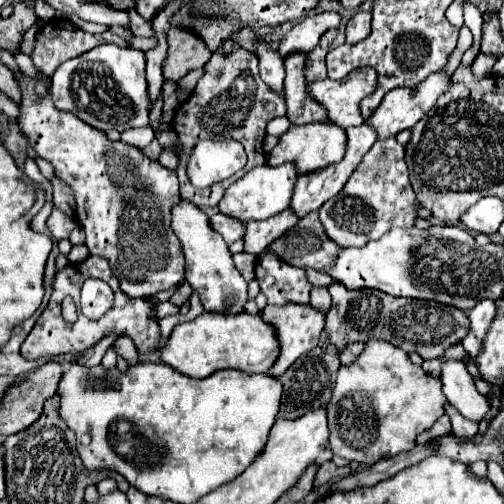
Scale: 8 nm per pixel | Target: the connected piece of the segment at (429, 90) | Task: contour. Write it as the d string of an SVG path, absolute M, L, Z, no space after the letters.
M440 70L440 72L432 74L432 76L428 76L428 80L424 80L424 84L420 84L416 94L410 94L410 90L406 90L406 88L394 88L384 96L384 100L372 112L372 116L364 120L364 124L372 126L376 130L378 140L396 136L398 132L406 130L406 128L412 128L418 120L422 120L430 112L432 104L436 104L436 98L440 96L440 92L444 92L444 88L448 88L448 84L450 84L450 78L444 74L444 70Z

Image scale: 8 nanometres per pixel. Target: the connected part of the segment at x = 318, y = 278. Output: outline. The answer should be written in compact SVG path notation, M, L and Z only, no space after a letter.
M306 270L308 274L308 280L314 284L314 286L320 286L320 288L328 288L332 284L332 278L328 274L322 274L322 272L316 272L316 270Z

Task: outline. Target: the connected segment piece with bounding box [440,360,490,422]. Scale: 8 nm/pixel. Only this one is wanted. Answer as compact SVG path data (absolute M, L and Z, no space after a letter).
M444 360L440 370L440 382L442 382L442 392L446 400L454 408L458 408L462 416L468 416L468 420L480 422L484 414L490 410L486 396L476 390L474 380L468 374L464 362Z

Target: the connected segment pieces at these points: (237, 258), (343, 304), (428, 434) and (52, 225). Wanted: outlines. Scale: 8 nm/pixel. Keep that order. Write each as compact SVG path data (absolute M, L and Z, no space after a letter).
M234 254L234 262L238 272L250 282L254 280L254 268L256 268L256 258L248 256L248 254Z
M332 284L328 288L332 296L332 308L326 314L328 338L342 350L350 342L366 342L372 338L392 342L404 352L418 352L424 360L438 358L442 352L460 342L464 332L468 332L468 318L462 310L428 300L408 300L392 298L384 292L346 290L342 284Z
M444 414L440 418L438 418L438 420L429 430L422 432L422 434L418 434L416 442L418 442L418 444L426 444L427 441L438 436L446 435L450 431L451 431L450 419L448 418L448 416Z
M54 208L52 214L50 214L48 220L46 220L46 226L48 226L48 230L52 232L52 236L54 236L56 240L62 240L62 238L68 238L68 234L74 230L76 222L74 222L74 218L68 216L66 212Z

